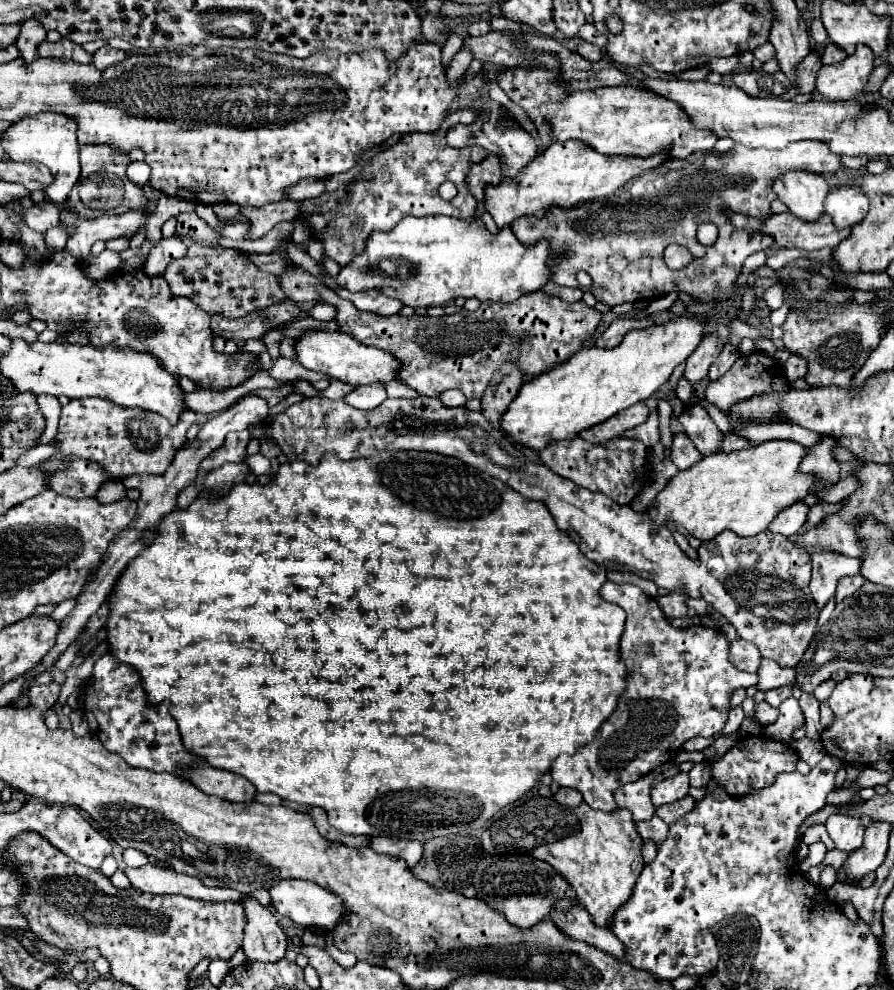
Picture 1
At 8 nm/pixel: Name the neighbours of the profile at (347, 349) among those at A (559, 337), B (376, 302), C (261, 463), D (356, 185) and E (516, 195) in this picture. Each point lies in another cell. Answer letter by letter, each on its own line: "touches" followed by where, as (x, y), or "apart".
A: touches (375, 347)
B: apart
C: apart
D: apart
E: apart

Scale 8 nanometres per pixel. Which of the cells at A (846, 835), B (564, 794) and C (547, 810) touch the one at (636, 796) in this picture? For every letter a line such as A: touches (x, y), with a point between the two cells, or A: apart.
A: apart
B: apart
C: touches (628, 810)

